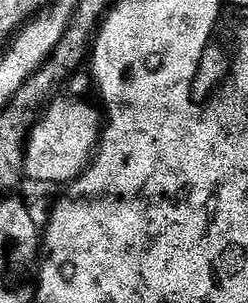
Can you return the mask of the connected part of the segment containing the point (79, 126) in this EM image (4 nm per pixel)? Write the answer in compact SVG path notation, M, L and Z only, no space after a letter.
M62 95L42 110L26 139L22 168L27 178L43 181L46 185L65 186L90 166L104 128L103 114L97 108L94 110L90 103L81 97Z

